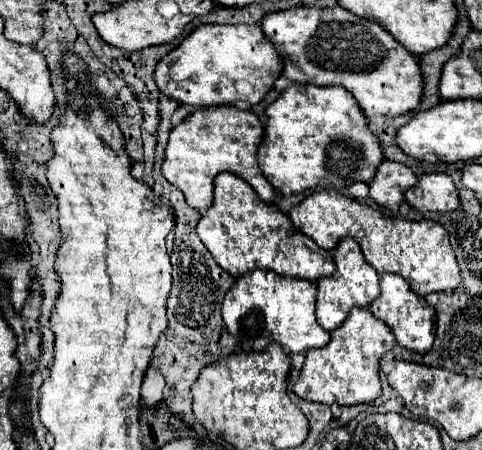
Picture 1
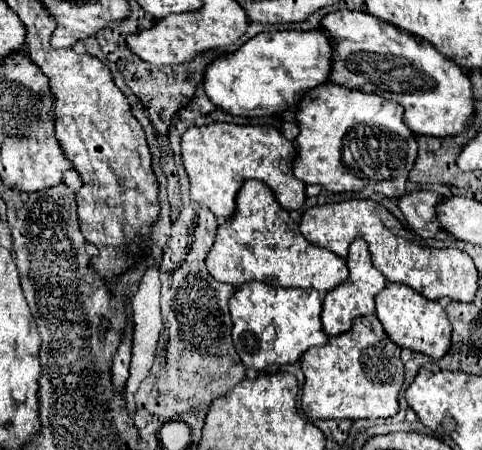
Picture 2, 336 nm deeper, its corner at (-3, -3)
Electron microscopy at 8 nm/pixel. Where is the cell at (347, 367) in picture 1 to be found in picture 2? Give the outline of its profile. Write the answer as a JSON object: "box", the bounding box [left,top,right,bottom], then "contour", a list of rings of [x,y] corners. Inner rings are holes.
{"box":[300,315,404,419],"contour":[[[376,315],[356,317],[350,331],[332,337],[324,347],[308,349],[302,371],[306,381],[300,403],[310,419],[378,419],[398,413],[396,397],[404,383],[400,347],[388,339]]]}

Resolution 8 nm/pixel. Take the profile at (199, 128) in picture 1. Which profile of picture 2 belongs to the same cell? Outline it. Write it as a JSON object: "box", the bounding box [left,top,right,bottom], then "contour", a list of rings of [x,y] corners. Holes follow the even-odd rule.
{"box":[182,123,306,221],"contour":[[[208,123],[190,127],[182,135],[182,163],[190,179],[190,197],[208,207],[220,221],[226,221],[234,213],[236,193],[248,179],[258,179],[270,185],[274,197],[286,211],[300,209],[306,185],[292,175],[294,155],[294,143],[286,141],[282,133],[270,125]]]}

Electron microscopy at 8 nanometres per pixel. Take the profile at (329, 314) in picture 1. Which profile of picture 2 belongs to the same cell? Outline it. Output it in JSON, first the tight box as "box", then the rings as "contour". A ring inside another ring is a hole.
{"box":[322,237,386,337],"contour":[[[356,237],[352,241],[350,253],[346,257],[346,265],[350,269],[348,279],[344,283],[340,283],[336,289],[328,291],[324,295],[324,303],[322,303],[322,331],[330,337],[348,331],[348,327],[352,327],[354,317],[372,315],[374,313],[374,297],[386,287],[386,277],[372,265],[368,243],[364,239]]]}

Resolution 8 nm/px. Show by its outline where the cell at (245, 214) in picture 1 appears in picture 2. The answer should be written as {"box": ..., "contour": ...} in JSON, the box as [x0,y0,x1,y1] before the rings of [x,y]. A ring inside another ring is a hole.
{"box":[206,181,348,293],"contour":[[[246,181],[242,185],[242,189],[238,191],[236,211],[228,221],[224,221],[218,227],[216,241],[206,257],[206,269],[210,271],[210,275],[216,281],[228,283],[232,287],[240,287],[248,281],[264,281],[264,283],[278,285],[278,287],[302,287],[302,289],[314,287],[320,293],[326,293],[330,289],[338,287],[340,283],[344,283],[344,279],[348,279],[346,261],[338,255],[328,253],[326,249],[310,245],[302,237],[298,223],[290,217],[290,213],[286,209],[282,209],[282,205],[276,201],[270,187],[264,185],[262,181]]]}

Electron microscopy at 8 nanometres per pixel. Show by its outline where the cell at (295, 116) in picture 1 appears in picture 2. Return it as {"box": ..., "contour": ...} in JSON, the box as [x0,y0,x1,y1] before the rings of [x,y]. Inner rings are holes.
{"box":[294,83,416,197],"contour":[[[322,83],[310,89],[296,111],[296,125],[300,129],[296,137],[298,153],[294,159],[294,175],[306,185],[322,185],[332,193],[356,193],[362,189],[372,189],[386,197],[402,197],[406,193],[408,173],[416,159],[416,139],[414,133],[402,121],[404,109],[388,99],[378,95],[368,95],[356,89],[336,87],[330,83]]]}

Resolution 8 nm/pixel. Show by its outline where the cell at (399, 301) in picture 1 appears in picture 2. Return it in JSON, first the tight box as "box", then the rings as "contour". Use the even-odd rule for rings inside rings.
{"box":[376,283,450,359],"contour":[[[388,283],[376,295],[376,317],[380,319],[386,335],[400,347],[408,347],[416,353],[440,359],[450,347],[450,323],[444,309],[436,301],[428,301],[424,295],[402,283]]]}

